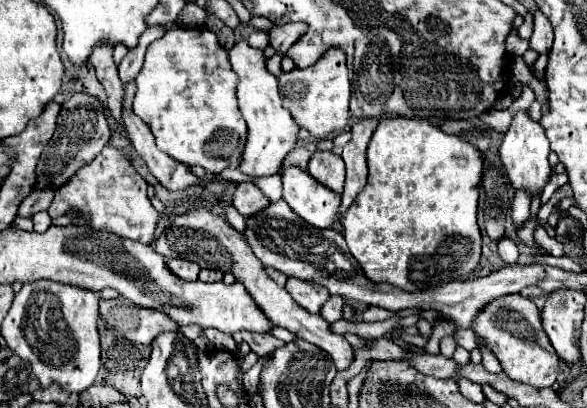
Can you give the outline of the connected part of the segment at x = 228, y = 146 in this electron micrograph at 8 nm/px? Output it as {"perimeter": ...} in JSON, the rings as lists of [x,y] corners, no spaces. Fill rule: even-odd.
{"perimeter":[[[174,26],[162,38],[154,40],[144,58],[144,66],[136,76],[136,94],[132,110],[142,118],[156,138],[156,146],[174,160],[188,166],[202,166],[208,172],[220,174],[226,168],[238,168],[246,146],[246,122],[236,104],[238,76],[228,62],[228,50],[218,42],[218,36],[206,26],[184,28]]]}

